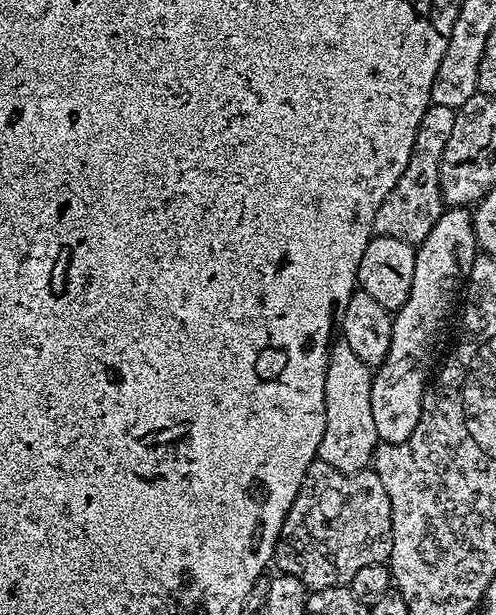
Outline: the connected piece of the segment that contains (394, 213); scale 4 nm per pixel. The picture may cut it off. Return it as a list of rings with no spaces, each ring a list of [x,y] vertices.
[[[432,103],[422,113],[422,125],[418,125],[418,133],[414,137],[414,149],[410,153],[410,161],[406,161],[406,169],[402,169],[402,177],[398,177],[398,185],[386,193],[386,201],[378,205],[378,213],[374,213],[375,234],[382,237],[398,237],[398,241],[418,245],[434,229],[440,214],[446,210],[446,204],[440,192],[440,166],[442,165],[442,149],[446,149],[446,141],[450,141],[450,129],[454,129],[456,111],[446,105]]]

